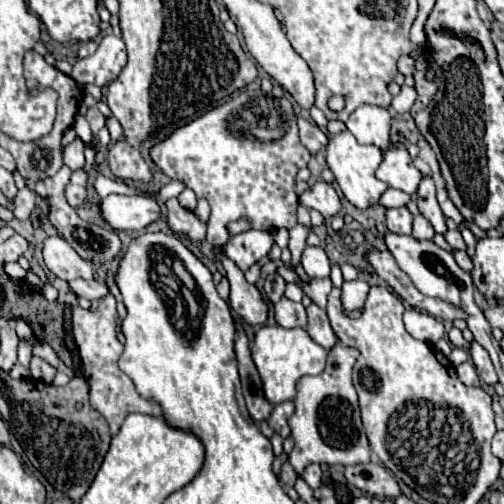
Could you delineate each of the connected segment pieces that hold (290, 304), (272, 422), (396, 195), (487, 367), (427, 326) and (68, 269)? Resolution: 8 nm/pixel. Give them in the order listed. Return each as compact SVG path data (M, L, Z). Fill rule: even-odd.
M281 297L275 305L273 305L273 313L275 313L275 321L281 327L305 327L307 325L307 313L305 307L301 303L295 303L287 297Z
M285 401L285 403L277 403L267 419L269 427L279 433L281 437L287 437L289 435L289 425L287 425L287 419L293 415L295 407L293 407L293 401Z
M391 187L377 201L377 205L379 207L385 207L385 209L389 209L389 207L401 207L401 205L407 205L407 203L409 203L409 195L403 193L403 191L391 189Z
M475 341L471 343L471 357L475 363L475 369L479 373L479 377L487 383L487 385L495 385L497 383L497 373L493 369L493 363L489 359L489 353Z
M407 309L403 315L403 323L405 323L405 329L409 335L413 335L415 339L425 341L429 345L435 345L439 339L443 339L447 335L441 319L429 315L429 313Z
M59 235L45 237L43 241L43 261L49 271L53 271L59 279L73 281L77 277L93 279L93 269L87 261L83 261L65 239Z

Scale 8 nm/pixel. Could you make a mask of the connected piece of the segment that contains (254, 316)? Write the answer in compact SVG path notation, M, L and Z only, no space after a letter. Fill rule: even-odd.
M215 249L215 257L223 263L223 267L227 271L227 279L231 283L229 299L231 299L233 313L239 315L245 323L263 325L267 319L267 309L269 309L263 295L257 291L255 285L245 281L243 271L239 271L237 265L225 257L223 249Z

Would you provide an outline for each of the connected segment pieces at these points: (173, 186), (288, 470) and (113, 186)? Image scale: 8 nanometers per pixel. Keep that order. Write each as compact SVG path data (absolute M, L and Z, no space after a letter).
M171 181L169 185L165 185L155 197L159 197L159 199L163 199L163 201L167 201L167 199L171 199L171 197L177 197L181 191L185 189L185 185L181 183L181 181Z
M285 463L285 465L281 467L279 481L281 481L281 483L285 483L285 485L289 485L289 487L293 487L293 485L295 485L295 481L297 481L297 473L293 471L293 467L291 467L289 463Z
M97 173L97 177L95 177L95 185L93 185L93 187L95 187L95 191L99 193L99 197L107 197L107 195L111 195L111 193L121 193L121 195L137 193L137 191L133 191L131 187L127 187L125 183L107 179L107 177L101 175L101 173Z

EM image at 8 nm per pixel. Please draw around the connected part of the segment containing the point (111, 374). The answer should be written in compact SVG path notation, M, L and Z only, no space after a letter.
M111 294L102 300L94 312L89 312L79 305L72 309L72 332L75 343L79 347L79 355L81 355L83 377L91 387L91 405L107 419L111 433L115 435L115 433L119 433L121 423L127 415L143 413L143 415L151 415L151 417L161 417L161 407L153 401L143 399L135 391L133 381L123 371L119 371L117 359L123 353L123 345L117 339L117 301Z

